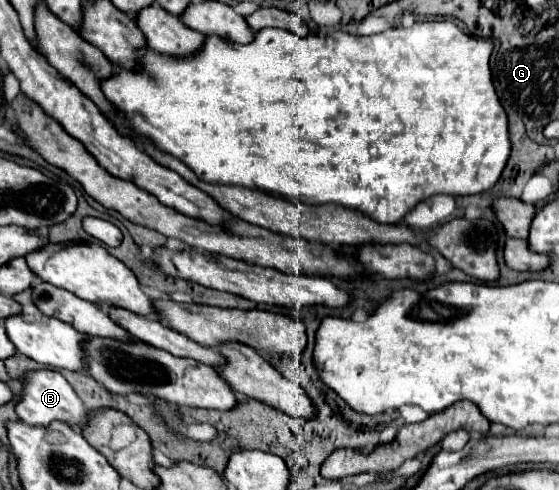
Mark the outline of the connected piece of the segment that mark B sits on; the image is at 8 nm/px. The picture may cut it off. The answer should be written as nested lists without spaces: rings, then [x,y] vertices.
[[[50,369],[28,373],[24,383],[24,395],[16,405],[16,413],[26,425],[34,425],[34,427],[48,427],[52,421],[62,421],[72,429],[80,431],[88,423],[88,409],[78,399],[70,383],[58,371],[50,371]]]

